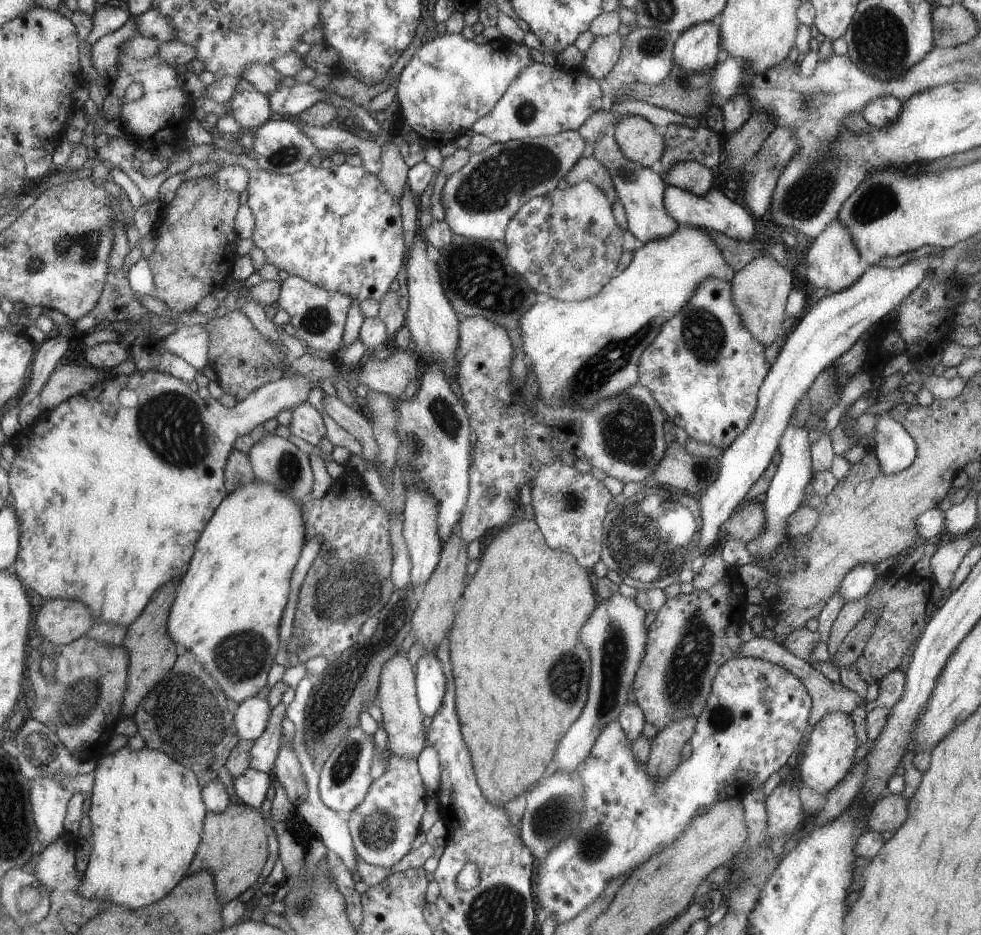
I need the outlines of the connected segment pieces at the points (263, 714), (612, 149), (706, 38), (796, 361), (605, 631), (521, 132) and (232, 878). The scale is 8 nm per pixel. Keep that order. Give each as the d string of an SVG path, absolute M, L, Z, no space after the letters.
M250 696L242 700L234 712L234 725L239 740L254 741L263 732L271 709L266 697Z
M609 125L608 129L589 146L592 148L591 157L596 158L597 162L610 172L616 195L624 208L627 230L636 238L636 242L642 244L671 235L679 224L665 210L663 194L666 184L661 176L654 173L651 168L642 167L624 156L616 143L613 125Z
M712 21L694 24L679 33L672 48L672 56L684 71L713 67L721 57L720 28Z
M918 257L895 269L873 264L849 287L819 297L799 319L797 326L785 338L771 370L760 384L751 422L722 452L717 478L697 494L702 518L697 544L700 552L705 552L711 546L717 536L719 524L742 504L745 493L767 468L771 456L778 450L781 435L789 424L797 402L820 374L820 370L849 350L872 324L879 322L893 308L898 308L901 299L923 280L927 271L933 272L938 263L936 259Z
M617 592L597 606L581 628L581 640L592 660L592 680L589 683L588 702L579 718L563 736L549 762L555 771L572 771L592 750L603 728L619 716L626 706L627 690L632 686L637 670L649 646L648 629L643 625L645 610L632 598Z
M531 60L509 83L493 105L493 110L475 120L468 131L486 136L492 143L556 135L578 129L595 111L603 107L598 82L585 71L564 69L557 65L549 67Z
M229 803L223 812L207 812L204 816L203 832L200 844L196 848L195 858L188 867L188 874L207 869L213 876L214 888L221 904L237 898L256 882L263 862L267 858L267 834L265 834L265 820L253 807L242 803Z

